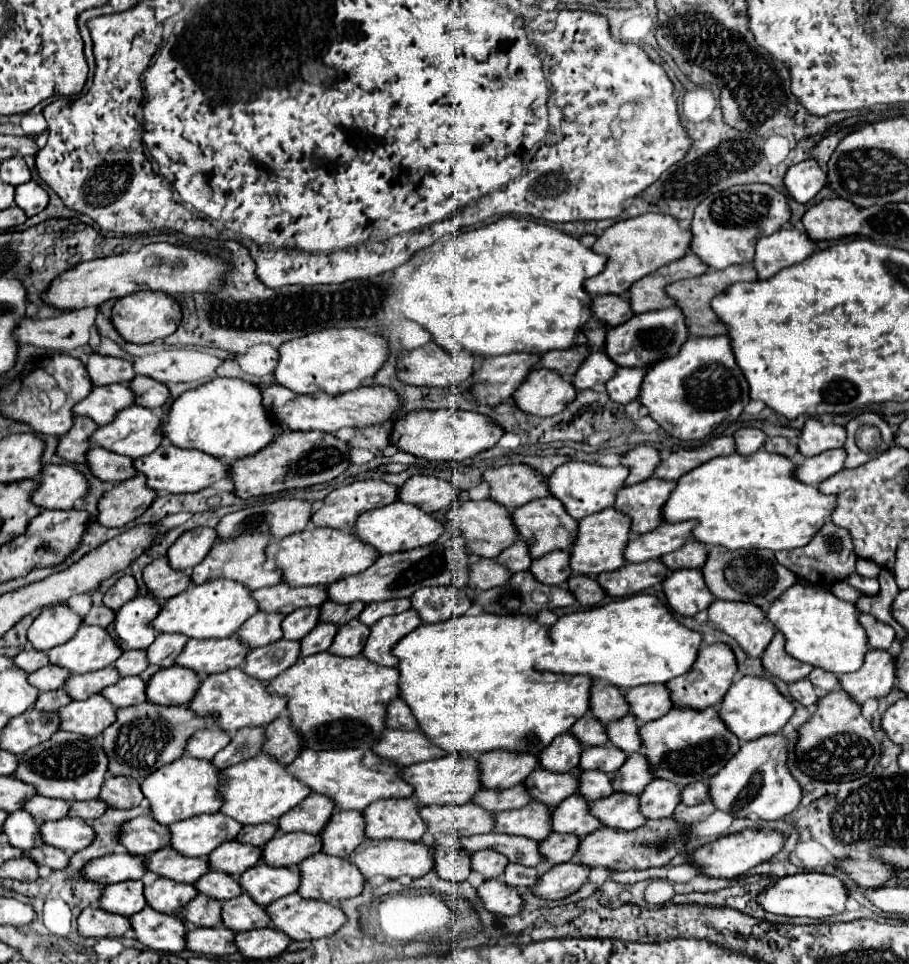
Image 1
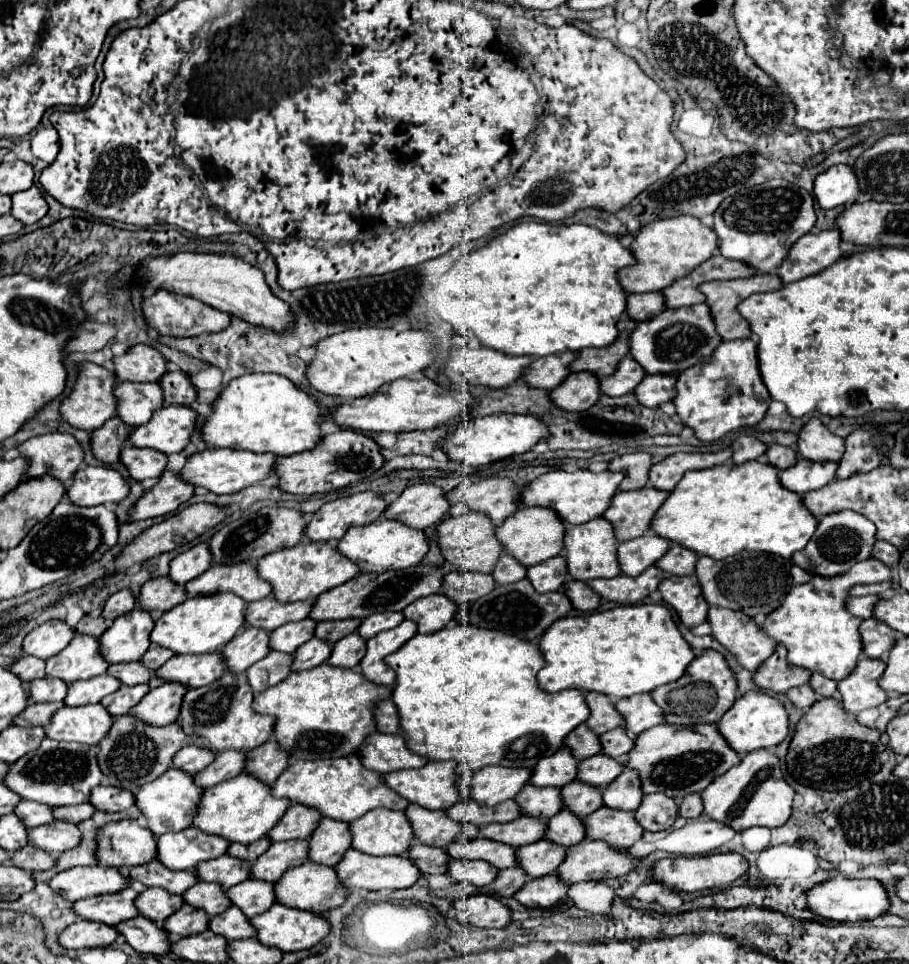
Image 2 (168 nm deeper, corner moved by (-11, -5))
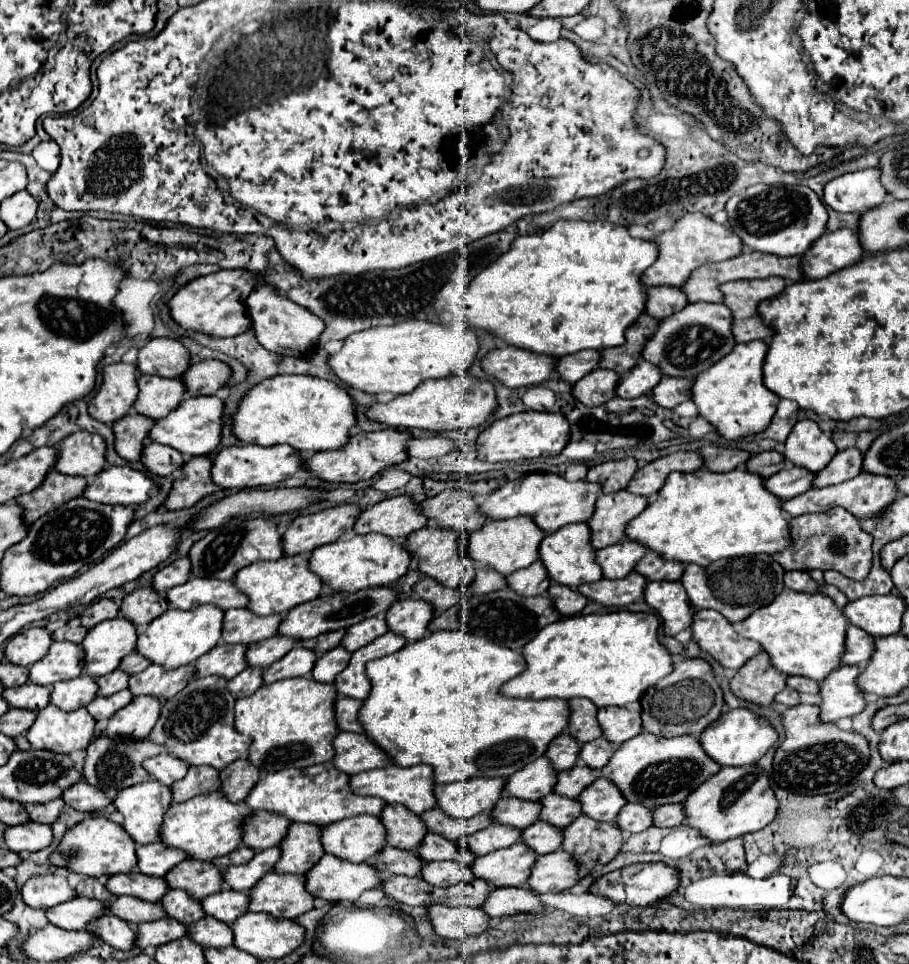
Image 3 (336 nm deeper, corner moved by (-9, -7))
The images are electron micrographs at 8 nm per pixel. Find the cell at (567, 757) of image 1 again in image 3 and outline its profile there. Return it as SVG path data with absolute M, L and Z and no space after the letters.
M538 758L526 764L526 768L514 772L514 776L506 780L504 792L514 798L536 802L550 794L554 784L556 784L554 768L550 768L550 762L546 758Z

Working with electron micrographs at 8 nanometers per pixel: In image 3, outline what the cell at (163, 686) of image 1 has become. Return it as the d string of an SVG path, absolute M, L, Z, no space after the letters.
M138 696L126 708L118 710L104 728L106 736L132 736L148 738L160 716L162 704L152 696Z

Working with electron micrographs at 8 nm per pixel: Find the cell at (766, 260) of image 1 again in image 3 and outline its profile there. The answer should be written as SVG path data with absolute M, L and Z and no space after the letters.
M848 228L828 232L818 238L804 254L804 274L806 278L824 278L836 270L856 264L862 260L862 256L864 248L860 244L858 232Z

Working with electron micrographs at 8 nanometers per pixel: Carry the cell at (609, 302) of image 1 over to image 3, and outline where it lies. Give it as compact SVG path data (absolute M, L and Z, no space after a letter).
M652 286L648 288L646 314L664 320L674 312L680 312L688 304L686 294L678 286Z

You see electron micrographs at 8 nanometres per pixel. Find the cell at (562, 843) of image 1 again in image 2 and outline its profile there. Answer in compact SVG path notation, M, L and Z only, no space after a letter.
M538 840L534 844L518 848L518 862L520 868L526 870L532 878L540 878L546 874L554 874L556 866L564 860L566 846L556 846L548 840Z

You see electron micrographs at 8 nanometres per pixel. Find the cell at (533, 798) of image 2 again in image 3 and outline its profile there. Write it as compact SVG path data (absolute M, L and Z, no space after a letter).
M504 796L502 800L498 800L498 804L490 812L490 816L494 816L494 822L518 830L534 824L538 820L538 814L540 814L538 802L526 802L512 796Z

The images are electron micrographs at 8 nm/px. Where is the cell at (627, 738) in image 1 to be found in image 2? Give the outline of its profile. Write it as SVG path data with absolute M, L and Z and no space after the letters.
M614 728L606 734L602 734L600 742L602 742L602 754L608 754L614 758L626 756L634 746L634 740L626 734L624 728Z

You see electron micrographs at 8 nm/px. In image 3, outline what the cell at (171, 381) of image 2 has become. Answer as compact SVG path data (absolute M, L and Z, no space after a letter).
M200 360L188 368L182 376L184 384L188 386L186 396L198 394L216 394L222 386L230 380L230 366L220 360Z

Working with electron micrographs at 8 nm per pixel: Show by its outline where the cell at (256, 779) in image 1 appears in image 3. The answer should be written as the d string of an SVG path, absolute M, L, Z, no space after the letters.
M222 792L194 796L188 802L174 804L166 810L166 816L160 826L160 842L172 848L184 850L194 860L212 860L216 856L226 856L242 844L242 830L240 824L252 810L240 804L230 804Z

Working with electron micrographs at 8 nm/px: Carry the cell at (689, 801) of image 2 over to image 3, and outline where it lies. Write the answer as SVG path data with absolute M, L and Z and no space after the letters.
M664 804L662 808L656 808L652 812L652 826L658 828L674 828L680 826L684 822L684 812L682 812L682 804Z

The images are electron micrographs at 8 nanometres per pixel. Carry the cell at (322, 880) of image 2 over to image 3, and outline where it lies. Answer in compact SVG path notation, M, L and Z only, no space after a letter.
M268 872L248 892L250 912L266 912L274 918L290 918L312 910L314 896L304 888L304 876Z

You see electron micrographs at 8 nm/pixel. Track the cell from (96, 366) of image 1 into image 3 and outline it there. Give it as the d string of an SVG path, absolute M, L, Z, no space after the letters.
M154 338L140 348L138 368L142 374L158 374L168 378L180 378L190 366L190 352L180 340Z

